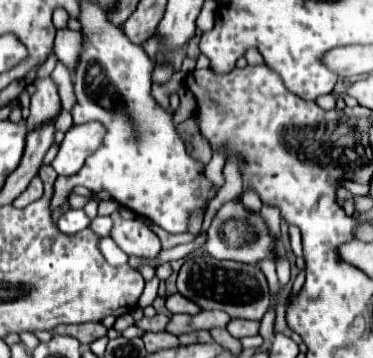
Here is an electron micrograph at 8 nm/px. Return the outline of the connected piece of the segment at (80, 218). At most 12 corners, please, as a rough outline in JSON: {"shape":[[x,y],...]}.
{"shape":[[69,209],[57,221],[61,233],[83,231],[89,217]]}

